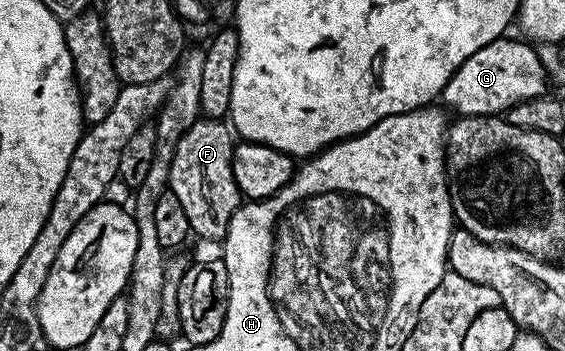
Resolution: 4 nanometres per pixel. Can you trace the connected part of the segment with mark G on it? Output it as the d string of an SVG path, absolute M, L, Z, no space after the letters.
M510 36L497 37L488 47L480 47L476 55L468 55L468 59L460 63L440 98L447 110L455 109L455 114L463 117L493 117L505 114L524 99L536 99L547 92L546 69L534 50L537 48L529 40Z

